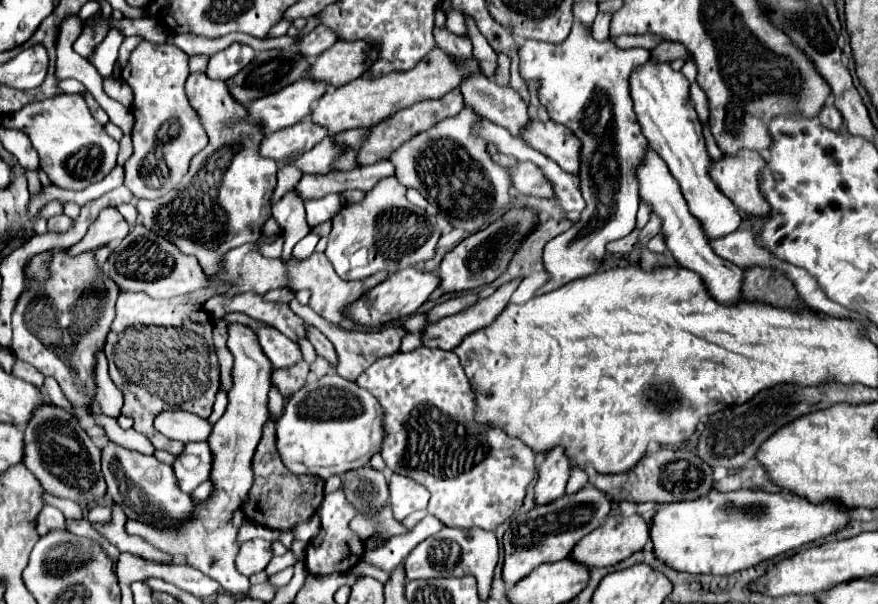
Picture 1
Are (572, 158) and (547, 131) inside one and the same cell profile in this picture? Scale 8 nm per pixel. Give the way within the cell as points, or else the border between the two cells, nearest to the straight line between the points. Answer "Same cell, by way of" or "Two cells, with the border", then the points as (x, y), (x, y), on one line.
Same cell, by way of (564, 151)

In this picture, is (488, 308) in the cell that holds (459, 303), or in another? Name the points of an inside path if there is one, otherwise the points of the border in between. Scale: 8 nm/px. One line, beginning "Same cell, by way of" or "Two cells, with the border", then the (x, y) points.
Two cells, with the border (429, 323), (436, 323), (446, 316), (451, 316), (468, 309), (470, 306), (477, 304), (479, 300)

